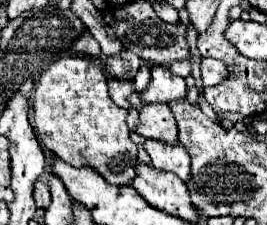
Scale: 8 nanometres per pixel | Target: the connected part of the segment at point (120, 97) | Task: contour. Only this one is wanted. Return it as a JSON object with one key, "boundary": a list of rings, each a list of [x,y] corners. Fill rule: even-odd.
{"boundary":[[[108,79],[108,87],[110,87],[110,97],[112,97],[112,101],[116,101],[116,103],[118,103],[118,107],[122,107],[122,109],[130,109],[128,95],[135,92],[133,81]]]}

